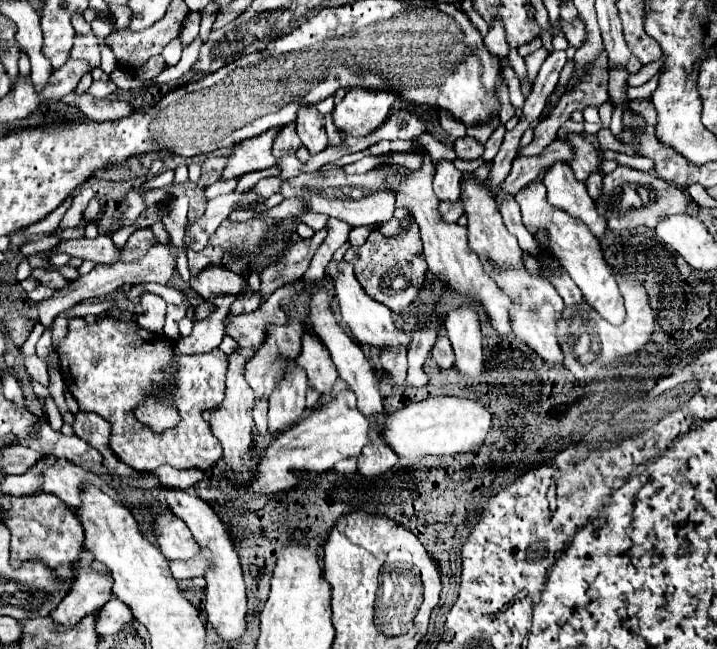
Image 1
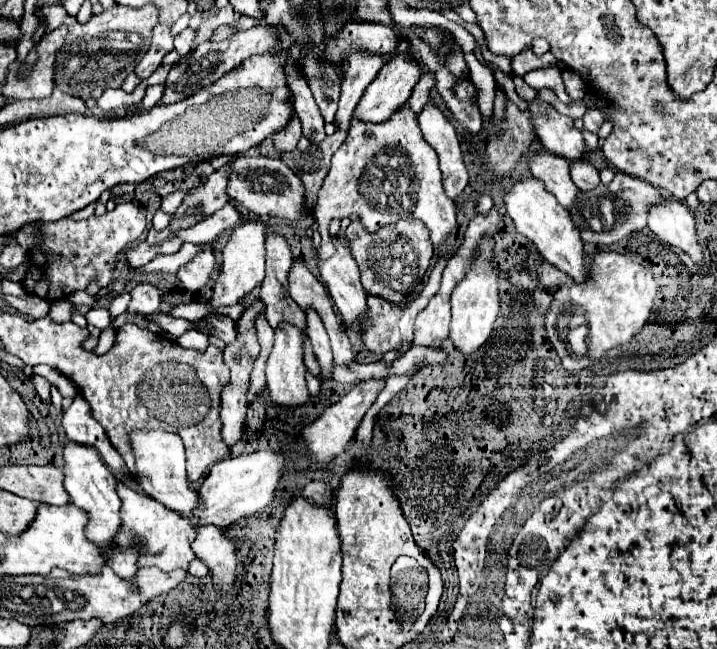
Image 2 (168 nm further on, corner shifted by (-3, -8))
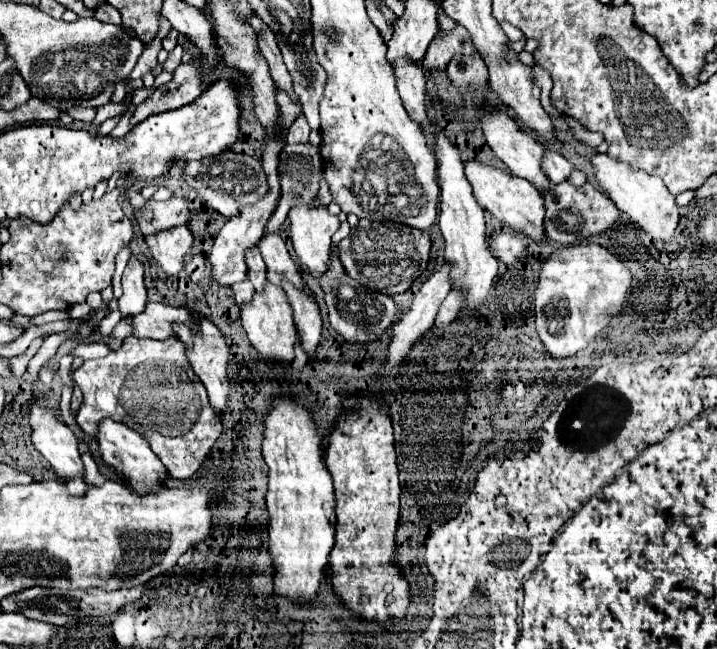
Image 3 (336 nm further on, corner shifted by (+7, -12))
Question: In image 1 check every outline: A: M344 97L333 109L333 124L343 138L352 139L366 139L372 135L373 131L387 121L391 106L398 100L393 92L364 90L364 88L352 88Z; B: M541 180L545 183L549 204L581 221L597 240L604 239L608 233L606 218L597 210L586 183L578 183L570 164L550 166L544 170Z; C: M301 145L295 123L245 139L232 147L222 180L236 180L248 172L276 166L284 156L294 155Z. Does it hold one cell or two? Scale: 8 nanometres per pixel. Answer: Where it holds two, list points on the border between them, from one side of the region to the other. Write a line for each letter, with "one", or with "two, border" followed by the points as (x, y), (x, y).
A: one
B: one
C: two, border (279, 129), (271, 147), (272, 155), (279, 161)

